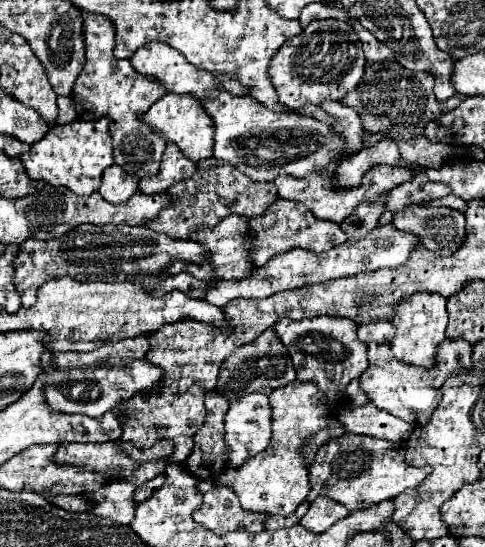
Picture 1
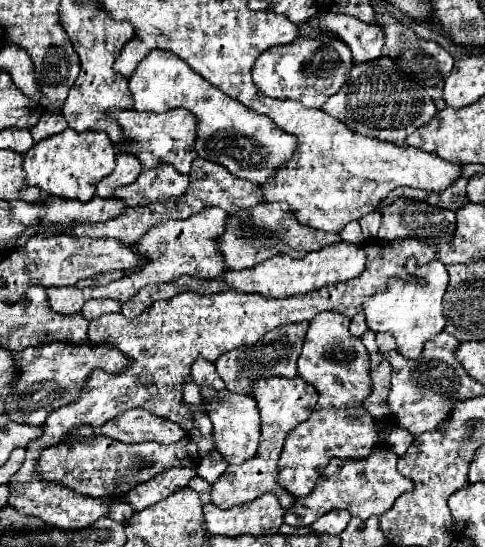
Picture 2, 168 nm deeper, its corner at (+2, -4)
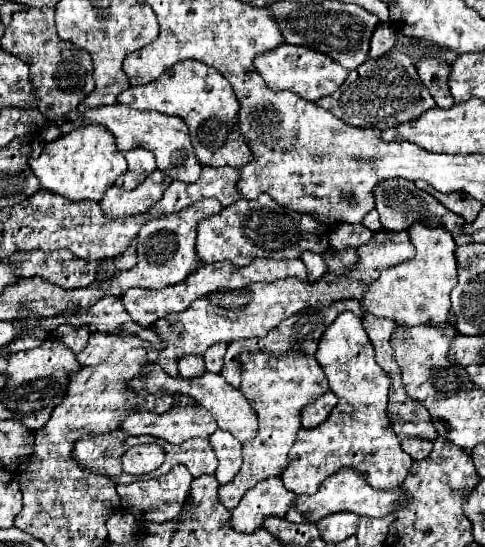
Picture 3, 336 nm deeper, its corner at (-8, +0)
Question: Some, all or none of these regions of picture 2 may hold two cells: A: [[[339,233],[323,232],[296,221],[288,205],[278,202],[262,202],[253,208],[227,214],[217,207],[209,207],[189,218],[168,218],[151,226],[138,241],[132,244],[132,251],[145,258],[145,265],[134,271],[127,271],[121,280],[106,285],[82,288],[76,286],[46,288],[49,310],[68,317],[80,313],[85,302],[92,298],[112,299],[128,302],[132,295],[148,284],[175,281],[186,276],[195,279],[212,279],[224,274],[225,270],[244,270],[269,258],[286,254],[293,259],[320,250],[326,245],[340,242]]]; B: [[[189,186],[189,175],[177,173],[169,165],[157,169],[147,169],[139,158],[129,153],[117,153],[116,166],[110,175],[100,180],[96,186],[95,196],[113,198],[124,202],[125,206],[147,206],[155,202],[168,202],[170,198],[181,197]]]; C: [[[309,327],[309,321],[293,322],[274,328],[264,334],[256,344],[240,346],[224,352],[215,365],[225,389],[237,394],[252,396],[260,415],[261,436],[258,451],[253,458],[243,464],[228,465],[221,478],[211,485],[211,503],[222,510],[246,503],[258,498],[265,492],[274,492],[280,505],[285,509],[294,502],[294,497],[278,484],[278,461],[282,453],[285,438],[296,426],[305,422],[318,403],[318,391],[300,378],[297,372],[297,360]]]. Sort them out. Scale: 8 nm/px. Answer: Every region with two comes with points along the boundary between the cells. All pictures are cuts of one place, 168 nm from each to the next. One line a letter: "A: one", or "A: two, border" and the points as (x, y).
A: two, border (227, 214), (222, 233), (215, 239), (215, 246), (220, 253), (225, 269)
B: two, border (143, 167), (133, 181), (117, 188), (111, 196)
C: two, border (297, 375), (292, 377), (285, 377), (283, 375), (260, 377), (251, 385), (249, 394)

